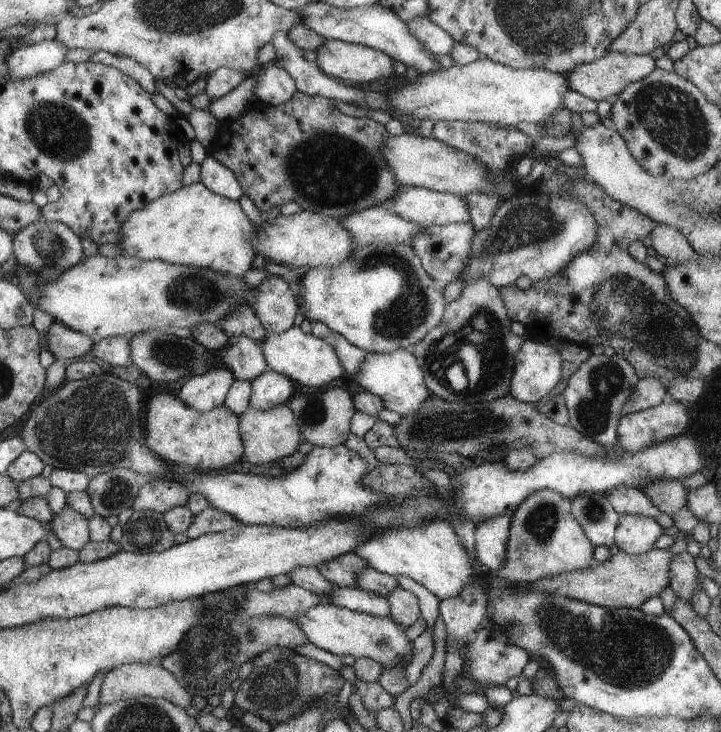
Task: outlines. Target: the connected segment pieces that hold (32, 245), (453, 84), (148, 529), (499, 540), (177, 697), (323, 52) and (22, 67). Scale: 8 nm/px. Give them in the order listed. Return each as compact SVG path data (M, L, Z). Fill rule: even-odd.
M40 218L14 235L13 254L18 259L18 266L35 275L39 284L49 284L58 281L69 269L82 263L85 259L85 248L82 238L68 225Z
M481 57L468 65L455 63L452 68L439 69L420 75L417 82L399 88L389 97L391 103L403 113L411 113L422 120L432 118L435 122L446 121L479 121L486 124L500 124L512 127L528 121L530 123L546 123L559 108L563 107L566 94L571 91L571 82L564 73L554 73L546 68L514 69L499 64L487 57Z
M154 510L135 511L123 524L121 549L127 552L154 552L171 548L175 535L168 529L162 513Z
M503 515L483 521L475 528L475 552L480 564L496 573L507 562L511 516Z
M157 662L127 663L108 671L104 676L99 703L112 703L141 695L172 701L174 705L182 709L188 708L193 704L193 694L168 669L164 669Z
M326 39L317 52L317 64L325 74L348 84L356 82L358 86L367 86L374 80L388 79L395 74L394 61L388 53L369 48L368 45L346 43L345 41Z
M38 40L33 45L22 45L12 49L5 58L9 80L21 80L49 72L65 61L70 49L59 41Z

